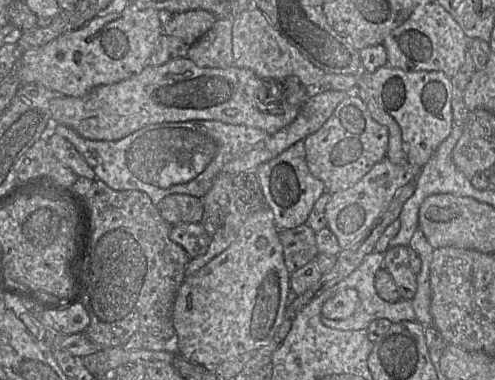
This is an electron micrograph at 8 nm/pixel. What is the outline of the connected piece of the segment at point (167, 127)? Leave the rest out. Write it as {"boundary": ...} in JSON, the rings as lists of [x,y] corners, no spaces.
{"boundary":[[[327,89],[315,93],[300,108],[297,117],[289,126],[273,134],[257,128],[226,124],[216,120],[163,122],[148,125],[117,141],[88,140],[64,125],[52,124],[51,131],[68,140],[93,169],[96,178],[103,181],[108,187],[116,191],[139,190],[145,192],[156,206],[163,198],[169,196],[169,194],[165,194],[164,189],[171,186],[188,183],[194,179],[204,179],[203,195],[205,195],[220,173],[234,176],[243,172],[255,171],[260,164],[274,159],[298,141],[304,140],[318,131],[349,93],[354,92]]]}

